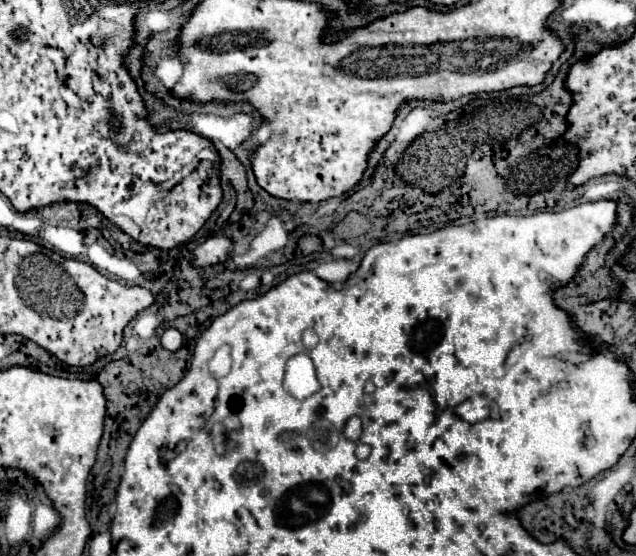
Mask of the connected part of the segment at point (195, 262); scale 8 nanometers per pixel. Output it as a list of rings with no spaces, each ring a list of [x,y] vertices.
[[[210,236],[192,250],[190,264],[194,268],[208,268],[214,264],[222,264],[230,258],[230,250],[232,240],[228,236]]]

